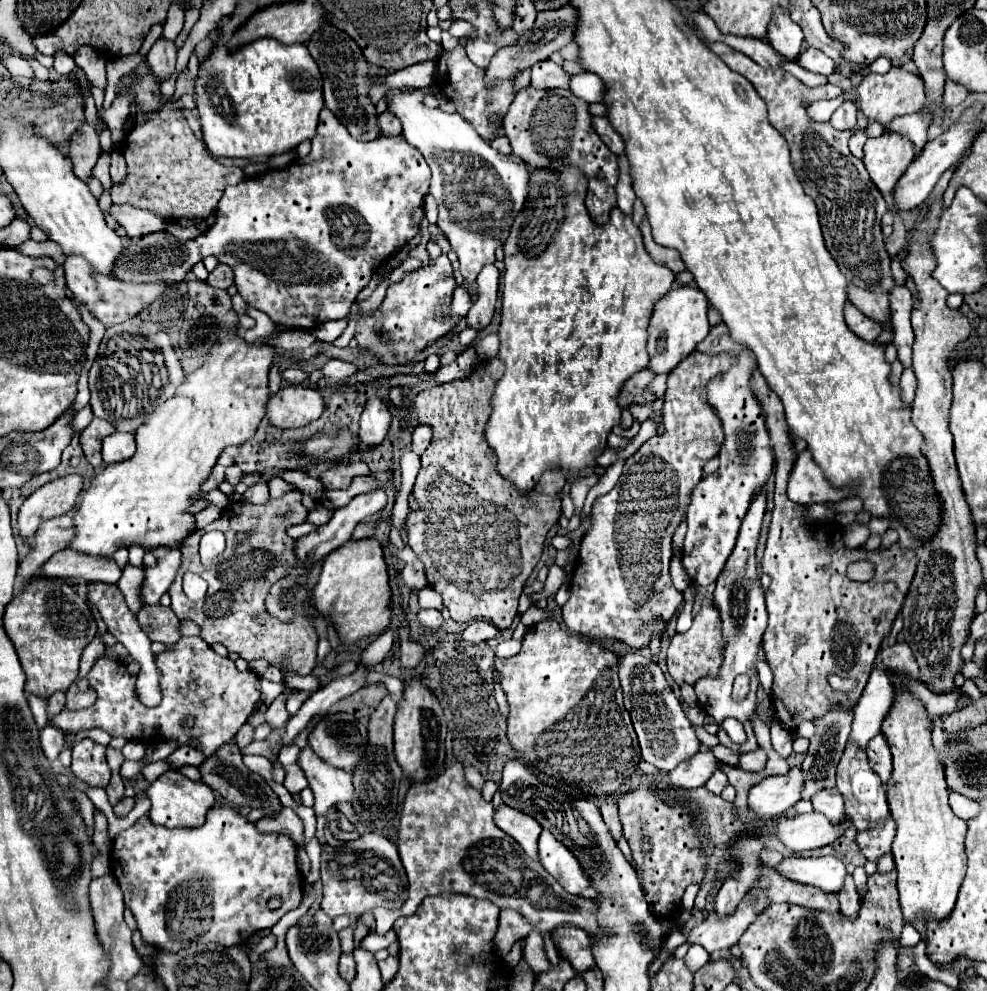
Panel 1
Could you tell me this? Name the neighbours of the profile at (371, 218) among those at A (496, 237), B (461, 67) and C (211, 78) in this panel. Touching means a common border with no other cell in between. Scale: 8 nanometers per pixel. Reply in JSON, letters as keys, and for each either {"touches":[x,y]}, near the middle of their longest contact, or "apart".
{"A":{"touches":[423,157]},"B":"apart","C":{"touches":[317,124]}}

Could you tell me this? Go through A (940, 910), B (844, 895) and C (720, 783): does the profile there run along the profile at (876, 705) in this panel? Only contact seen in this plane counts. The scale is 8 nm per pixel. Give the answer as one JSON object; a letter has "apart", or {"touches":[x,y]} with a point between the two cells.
{"A":{"touches":[889,712]},"B":"apart","C":"apart"}

